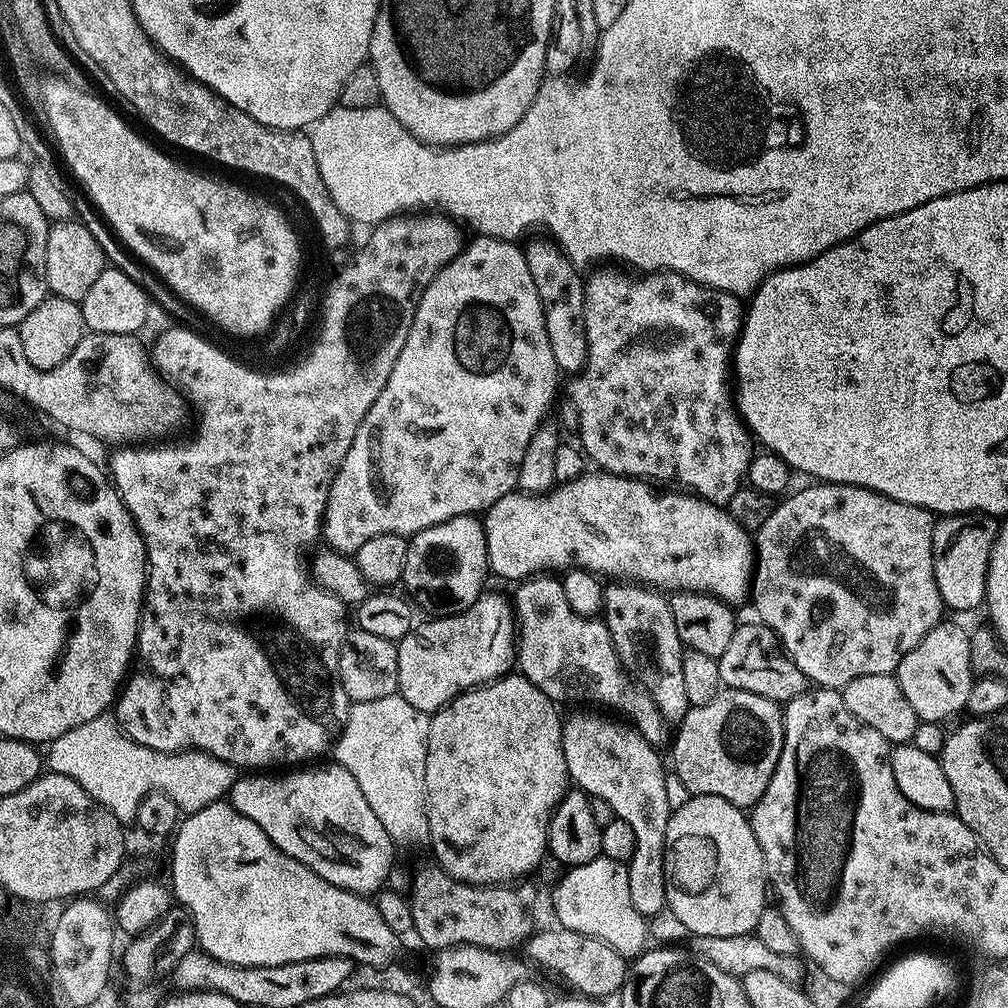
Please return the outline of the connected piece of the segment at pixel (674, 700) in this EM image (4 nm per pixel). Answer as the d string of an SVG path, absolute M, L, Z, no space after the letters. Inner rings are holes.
M612 582L604 590L602 619L610 630L610 638L614 642L616 653L620 655L620 663L624 671L641 687L647 689L652 700L658 705L661 716L667 721L683 720L690 707L682 675L682 658L686 649L678 638L678 626L674 626L674 614L669 597L663 591L639 582Z

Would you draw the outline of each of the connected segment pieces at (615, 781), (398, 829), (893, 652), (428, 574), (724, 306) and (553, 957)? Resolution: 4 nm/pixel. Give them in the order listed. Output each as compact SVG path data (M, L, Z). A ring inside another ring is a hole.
M576 714L563 721L563 756L566 758L569 779L581 790L588 793L589 797L598 797L609 803L617 819L629 823L630 830L634 831L635 850L628 860L628 877L630 878L630 898L639 913L645 918L661 912L667 905L665 898L665 868L664 850L666 826L669 825L672 801L668 792L668 784L664 774L666 766L657 752L655 745L649 743L640 732L631 725L608 720L602 714Z
M397 694L386 698L374 698L370 702L353 703L348 710L348 720L344 724L344 733L337 738L334 745L335 763L340 764L346 770L350 770L350 774L354 774L354 782L358 782L358 786L362 786L362 794L366 794L366 802L370 802L370 810L374 810L374 814L378 814L378 822L382 822L382 826L386 826L386 834L390 834L390 838L397 845L416 844L419 840L424 842L428 839L428 807L424 804L424 779L426 778L426 746L428 745L429 734L429 713L410 706L410 702L406 702L406 698Z
M823 482L809 483L809 488L801 492L793 491L785 495L773 507L771 514L762 522L762 526L754 533L754 571L750 585L750 601L756 607L759 623L764 624L776 635L781 649L802 670L802 674L813 685L822 688L842 690L846 682L854 682L854 678L862 678L862 674L892 674L895 673L898 662L930 629L941 623L942 614L946 609L938 594L938 582L934 582L934 558L932 557L932 525L933 513L925 508L910 506L906 502L898 502L894 498L886 498L869 488L859 488L853 484L825 484Z
M475 515L450 518L408 540L402 588L428 614L450 616L466 611L485 591L484 576L488 575L484 525Z
M602 272L592 281L589 279L584 289L588 365L579 375L577 380L580 381L577 382L576 389L570 392L571 399L575 400L578 406L580 419L578 440L581 440L579 443L582 445L582 451L591 463L592 460L596 463L593 465L601 472L609 472L615 476L629 476L634 480L645 482L661 480L662 483L668 484L664 486L679 486L699 496L701 500L726 506L730 498L734 498L736 491L745 483L748 467L754 455L753 437L734 409L730 397L730 361L733 359L736 342L744 322L745 309L741 301L728 292L703 287L692 280L687 280L685 276L680 276L677 272L656 272L636 279L640 280L626 280L622 276Z
M551 926L545 932L533 931L526 941L528 956L540 968L552 976L565 980L573 993L593 998L615 997L628 977L629 961L614 946L593 936L578 934L559 926Z

